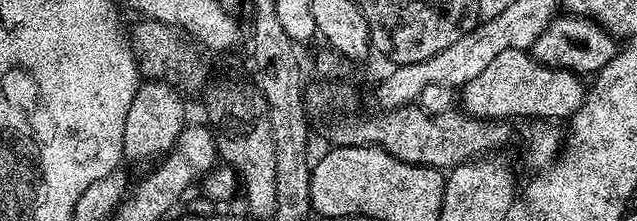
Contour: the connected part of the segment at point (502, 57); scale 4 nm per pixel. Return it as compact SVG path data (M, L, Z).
M506 49L494 61L462 88L464 94L463 110L477 121L509 121L515 115L537 115L540 121L567 120L579 109L586 98L586 83L574 71L558 71L554 67L542 65L532 58L527 50Z

